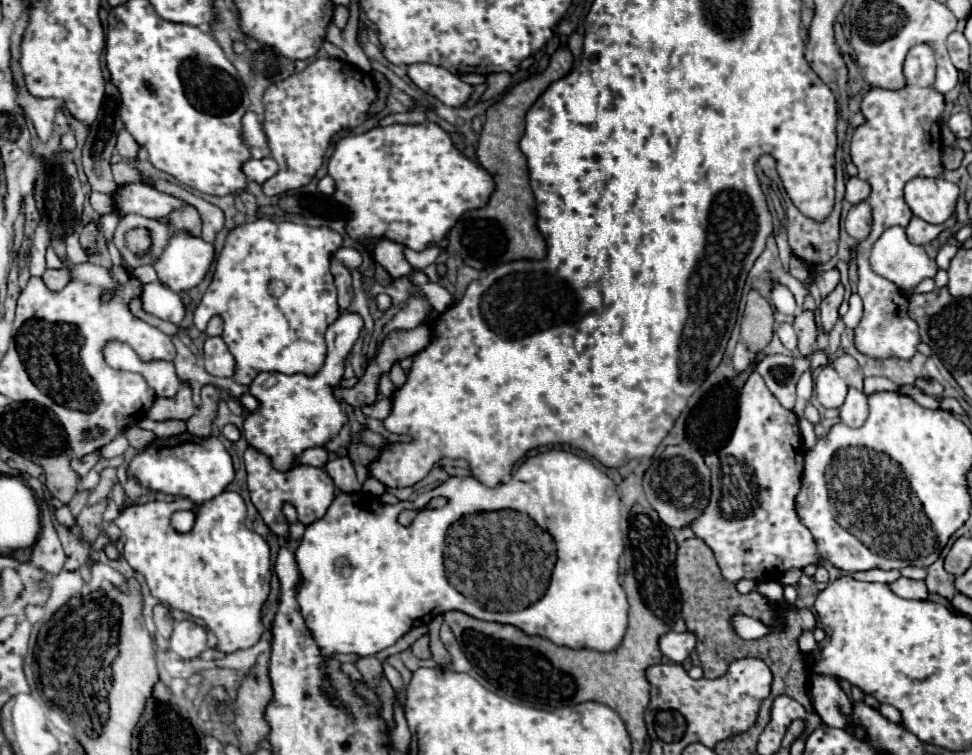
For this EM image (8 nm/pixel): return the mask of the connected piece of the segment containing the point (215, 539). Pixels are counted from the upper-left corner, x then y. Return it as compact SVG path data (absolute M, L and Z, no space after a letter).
M224 491L212 501L206 501L196 509L196 523L192 531L180 535L170 527L170 515L180 511L176 503L150 501L144 505L126 507L120 517L114 521L126 537L126 561L132 569L144 575L150 593L162 603L184 611L196 619L202 619L204 625L218 637L216 649L232 653L238 649L248 649L256 645L264 633L260 621L260 609L270 593L272 579L271 551L268 543L254 531L246 529L246 505L244 499L234 491Z

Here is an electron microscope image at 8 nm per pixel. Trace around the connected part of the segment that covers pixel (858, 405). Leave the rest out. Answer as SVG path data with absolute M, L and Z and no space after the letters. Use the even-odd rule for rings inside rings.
M848 389L848 397L840 407L840 421L850 427L860 427L868 417L866 395L858 389Z

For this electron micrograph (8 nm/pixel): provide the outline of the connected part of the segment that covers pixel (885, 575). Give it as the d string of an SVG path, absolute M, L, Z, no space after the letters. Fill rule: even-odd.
M870 569L870 571L860 571L852 573L856 581L878 581L878 583L892 583L900 577L900 571L884 571L884 569Z

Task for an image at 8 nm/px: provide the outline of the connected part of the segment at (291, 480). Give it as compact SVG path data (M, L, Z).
M248 447L244 453L244 465L246 465L246 473L248 473L248 491L250 491L250 499L252 499L254 507L262 515L266 527L282 539L288 539L288 521L282 515L284 503L294 505L300 511L302 521L306 521L306 519L316 521L316 519L324 517L330 503L334 501L334 481L328 477L328 473L324 469L316 469L310 465L296 465L294 469L282 473L270 465L266 455L258 453L252 447Z

